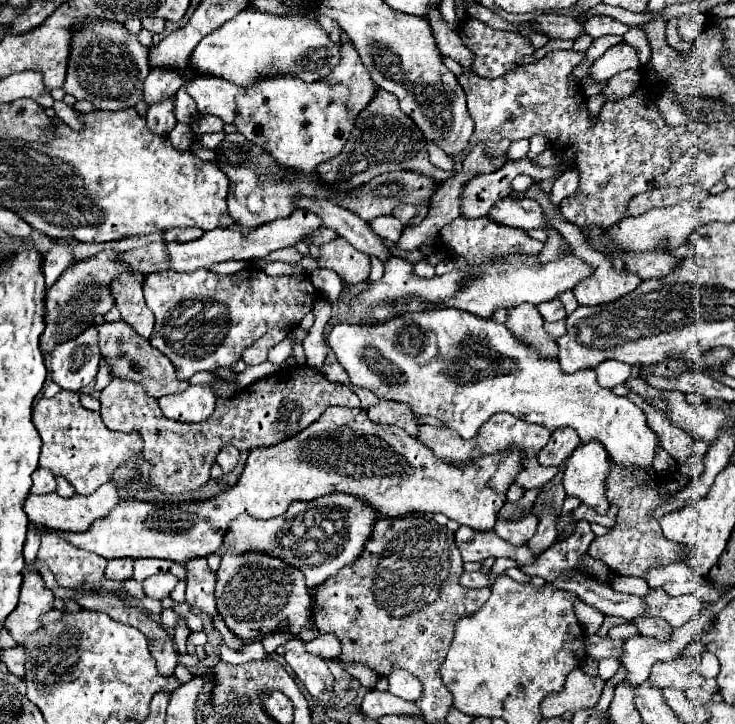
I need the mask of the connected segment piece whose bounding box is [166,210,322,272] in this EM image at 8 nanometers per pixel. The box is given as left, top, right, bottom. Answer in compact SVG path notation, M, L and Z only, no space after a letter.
M296 210L288 218L274 220L270 224L264 224L262 228L254 228L250 232L232 232L232 228L226 230L210 230L204 232L198 240L192 242L170 242L168 254L170 254L170 268L178 272L194 272L198 268L208 268L214 262L226 262L226 260L254 260L254 258L264 258L274 250L294 246L302 242L308 234L314 230L322 228L322 220L308 210Z

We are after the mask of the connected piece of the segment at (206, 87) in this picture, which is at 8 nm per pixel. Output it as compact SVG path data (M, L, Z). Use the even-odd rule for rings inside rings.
M198 76L186 82L186 92L198 104L200 114L218 116L222 122L234 122L234 98L240 92L236 84L218 76Z

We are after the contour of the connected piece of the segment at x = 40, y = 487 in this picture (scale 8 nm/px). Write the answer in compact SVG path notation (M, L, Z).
M36 468L32 474L32 494L50 494L56 490L56 478L46 468Z

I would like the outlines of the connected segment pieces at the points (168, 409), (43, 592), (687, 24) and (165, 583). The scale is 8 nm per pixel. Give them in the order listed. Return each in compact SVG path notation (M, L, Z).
M188 386L180 394L162 396L160 410L166 418L176 422L204 422L214 412L216 394L210 386Z
M24 566L22 578L24 582L20 592L20 602L4 622L4 628L12 634L16 642L20 642L22 638L26 638L26 634L40 628L38 624L40 614L52 610L54 602L52 592L46 588L42 576L32 566Z
M688 14L678 20L678 34L686 42L694 42L698 32L702 32L702 24L706 24L706 18L702 14Z
M160 574L160 576L150 576L146 582L144 582L144 592L146 596L150 598L156 598L156 600L162 600L162 598L168 598L174 590L174 586L178 584L178 580L170 574Z

